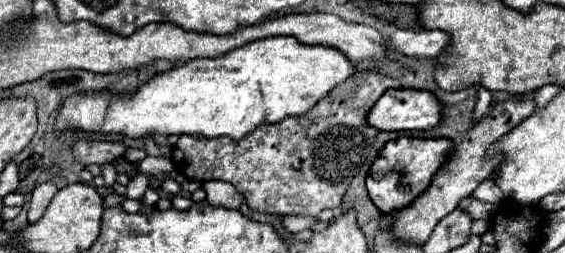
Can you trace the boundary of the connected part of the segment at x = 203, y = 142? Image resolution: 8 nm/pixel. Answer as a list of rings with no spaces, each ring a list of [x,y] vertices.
[[[356,70],[348,82],[336,86],[328,98],[322,98],[302,118],[284,118],[284,122],[256,126],[252,134],[240,140],[180,136],[178,148],[172,148],[174,166],[190,180],[232,182],[256,212],[318,216],[326,208],[340,208],[358,170],[374,162],[384,142],[402,136],[398,132],[378,132],[374,136],[364,124],[364,116],[374,102],[388,88],[396,86],[402,88],[402,82],[378,70]]]

